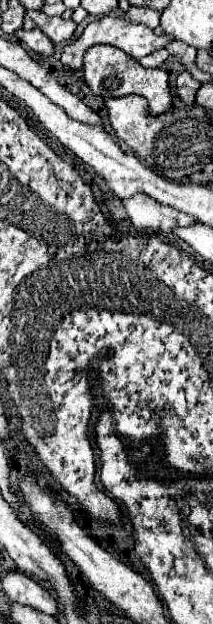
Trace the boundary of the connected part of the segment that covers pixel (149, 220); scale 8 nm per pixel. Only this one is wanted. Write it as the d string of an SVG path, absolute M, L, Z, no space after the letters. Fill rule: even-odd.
M135 194L129 200L123 200L125 210L131 218L131 222L141 230L157 230L157 232L173 232L175 228L191 226L195 224L195 218L155 202L147 194Z

